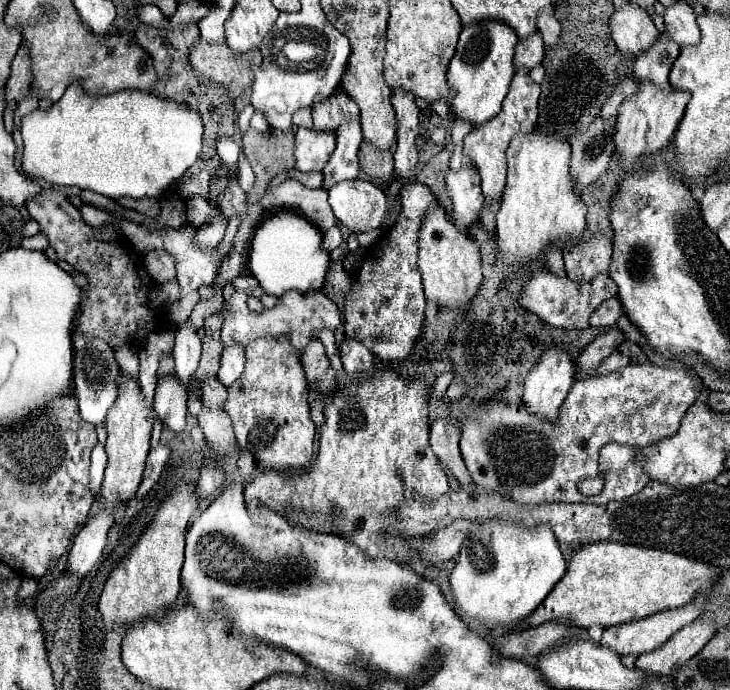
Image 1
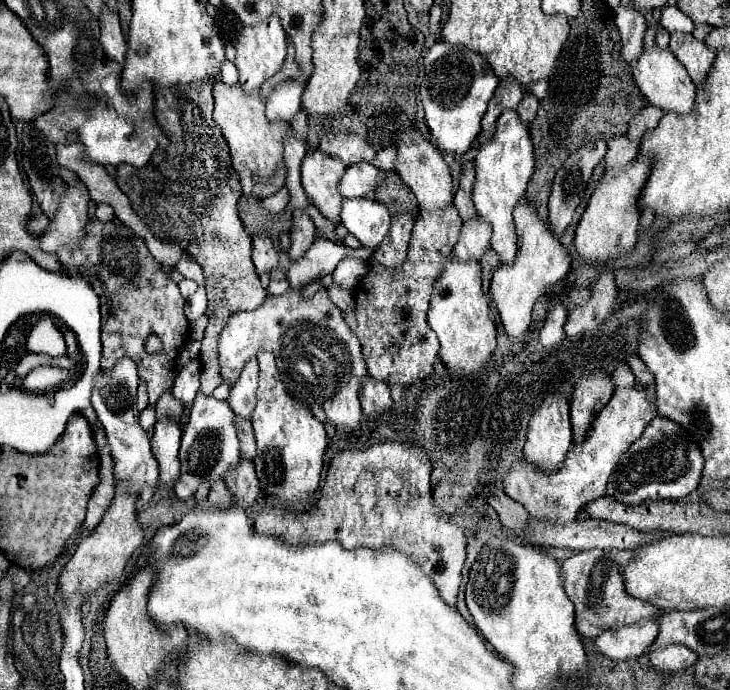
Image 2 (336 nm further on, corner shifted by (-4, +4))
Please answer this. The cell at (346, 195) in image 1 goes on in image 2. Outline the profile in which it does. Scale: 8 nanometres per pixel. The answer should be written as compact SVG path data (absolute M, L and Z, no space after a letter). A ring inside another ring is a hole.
M346 198L342 202L340 224L344 224L362 246L378 248L390 228L390 212L386 206L370 198Z

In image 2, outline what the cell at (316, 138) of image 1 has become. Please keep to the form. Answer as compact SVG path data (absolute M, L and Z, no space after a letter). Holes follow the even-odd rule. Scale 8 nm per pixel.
M320 150L310 152L302 160L302 186L306 194L314 200L316 208L332 220L340 222L340 204L342 196L338 194L338 182L344 174L346 166L342 166L340 158L328 156Z

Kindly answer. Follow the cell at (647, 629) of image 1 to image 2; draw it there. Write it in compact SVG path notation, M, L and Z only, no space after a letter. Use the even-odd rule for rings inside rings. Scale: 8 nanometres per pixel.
M658 618L640 620L630 626L602 632L596 638L596 648L612 660L638 658L640 654L644 654L652 646L658 632L660 632Z

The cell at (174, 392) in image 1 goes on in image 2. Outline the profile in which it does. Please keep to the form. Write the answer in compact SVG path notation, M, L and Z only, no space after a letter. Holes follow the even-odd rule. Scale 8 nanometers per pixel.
M162 418L154 426L152 454L156 456L156 460L160 464L160 480L164 484L176 482L180 476L180 458L178 458L180 436L182 436L182 432L178 426L178 420Z

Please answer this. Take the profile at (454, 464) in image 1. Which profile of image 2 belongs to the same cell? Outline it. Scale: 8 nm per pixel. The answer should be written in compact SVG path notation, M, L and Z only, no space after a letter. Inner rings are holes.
M496 490L496 494L490 496L490 506L496 510L504 528L510 528L516 532L522 532L526 528L528 512L520 502L508 498L502 490Z

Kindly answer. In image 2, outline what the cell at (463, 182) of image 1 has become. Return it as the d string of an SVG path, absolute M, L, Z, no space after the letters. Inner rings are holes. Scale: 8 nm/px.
M480 216L464 220L458 242L454 246L454 254L460 260L480 260L484 250L490 246L490 234L490 224Z

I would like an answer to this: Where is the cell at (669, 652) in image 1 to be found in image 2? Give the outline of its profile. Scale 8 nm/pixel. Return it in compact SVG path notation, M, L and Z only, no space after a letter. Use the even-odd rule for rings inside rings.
M670 644L650 652L650 662L660 672L682 672L696 662L696 654L684 644Z

